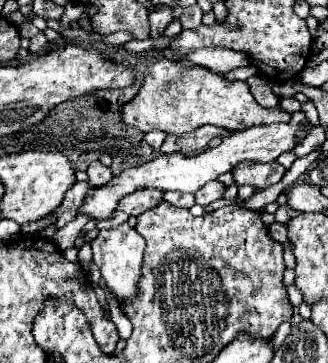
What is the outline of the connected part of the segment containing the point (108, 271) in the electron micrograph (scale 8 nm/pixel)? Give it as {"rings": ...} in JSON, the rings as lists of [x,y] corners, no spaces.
{"rings":[[[120,224],[110,230],[100,230],[100,234],[92,240],[92,252],[94,252],[94,262],[100,266],[102,278],[108,286],[108,290],[116,296],[120,304],[126,304],[140,294],[140,278],[142,278],[142,256],[144,256],[146,242],[144,238],[130,228],[128,224]]]}

